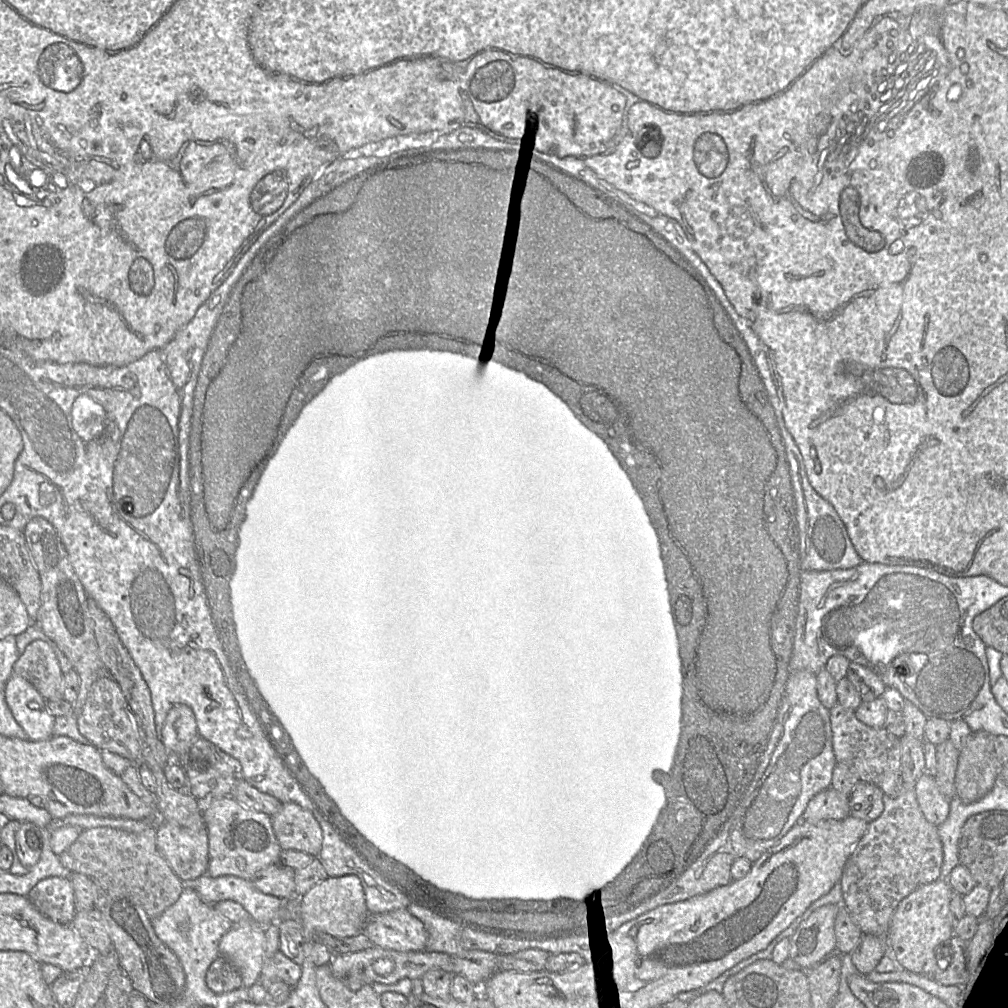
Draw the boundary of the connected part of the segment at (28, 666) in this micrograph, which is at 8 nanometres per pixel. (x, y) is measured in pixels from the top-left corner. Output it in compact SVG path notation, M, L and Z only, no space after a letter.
M43 640L26 647L14 663L12 674L28 680L45 700L64 698L64 674L53 649Z

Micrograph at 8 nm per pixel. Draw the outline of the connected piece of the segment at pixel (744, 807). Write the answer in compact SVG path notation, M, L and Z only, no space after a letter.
M807 670L790 671L780 712L761 764L750 788L718 836L711 842L697 861L672 885L636 909L620 915L584 934L562 939L535 941L518 940L485 934L483 932L475 932L470 929L463 929L461 936L462 946L465 950L489 952L497 955L514 955L526 950L542 950L552 956L561 954L584 955L613 935L625 923L659 906L685 901L698 895L708 893L715 888L729 884L733 880L731 876L731 867L735 860L738 858L746 858L752 863L756 862L765 852L775 846L776 843L797 824L797 822L802 820L802 815L809 801L819 792L831 787L832 774L836 764L837 761L832 746L830 710L819 700L816 674Z

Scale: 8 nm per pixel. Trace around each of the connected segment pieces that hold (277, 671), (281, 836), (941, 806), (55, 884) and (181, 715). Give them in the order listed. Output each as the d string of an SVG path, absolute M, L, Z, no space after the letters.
M420 349L420 350L392 350L392 351L386 351L386 352L384 352L384 353L379 353L379 354L374 354L374 355L370 355L370 356L366 356L366 357L364 357L364 358L363 358L363 359L361 359L361 360L359 360L359 361L358 361L358 362L357 362L357 363L355 363L355 364L354 364L354 365L352 365L352 366L350 366L350 367L349 367L349 368L348 368L348 369L347 369L347 370L345 370L345 371L344 371L344 372L342 372L342 373L340 373L340 374L338 374L338 375L336 375L336 376L334 376L334 377L332 377L332 378L331 378L331 379L330 379L330 380L329 380L329 382L328 382L328 383L327 383L327 385L326 385L326 386L325 386L325 387L324 387L324 388L323 388L323 389L322 389L322 390L321 390L321 391L320 391L320 392L319 392L319 393L318 393L318 394L316 394L316 395L315 395L315 396L314 396L314 397L313 397L313 398L312 398L312 399L311 399L311 400L310 400L310 401L309 401L309 402L307 402L307 403L306 403L306 404L305 404L305 405L304 405L304 406L303 406L303 408L302 408L302 409L301 409L301 411L300 411L300 413L299 413L299 414L298 414L298 416L297 416L297 417L296 417L296 419L295 419L295 420L294 420L294 422L293 422L293 423L292 423L292 424L291 424L291 426L290 426L290 427L289 427L289 428L288 428L288 430L287 430L287 431L286 431L286 433L285 433L285 434L284 434L284 436L283 436L283 437L282 437L282 439L281 439L281 440L280 440L280 441L279 441L279 443L278 443L278 444L277 444L277 446L276 446L276 448L275 448L275 450L274 450L274 452L273 452L273 454L272 454L272 455L271 455L271 456L270 456L270 458L269 458L269 459L268 459L268 461L267 461L267 463L266 463L266 466L265 466L265 468L264 468L264 470L263 470L263 473L262 473L262 475L261 475L261 477L260 477L260 480L259 480L259 482L258 482L258 485L257 485L257 487L256 487L256 489L255 489L255 492L254 492L254 494L253 494L253 496L252 496L252 498L251 498L251 500L250 500L250 501L249 501L249 503L248 503L248 505L247 505L247 509L246 509L246 511L247 511L247 514L246 514L246 519L245 519L245 521L244 521L244 523L243 523L243 524L242 524L242 526L241 526L241 528L240 528L240 532L239 532L239 544L238 544L238 548L237 548L237 551L236 551L236 569L235 569L235 573L234 573L234 575L233 575L233 577L232 577L232 580L231 580L231 583L230 583L230 587L231 587L231 600L232 600L232 607L233 607L233 615L234 615L234 621L235 621L235 625L236 625L236 633L237 633L237 639L238 639L238 640L239 640L239 644L240 644L240 648L241 648L241 652L242 652L242 656L243 656L243 659L244 659L244 661L245 661L245 663L246 663L246 666L247 666L247 668L248 668L248 670L249 670L249 673L250 673L250 675L251 675L251 676L252 676L252 677L253 677L253 679L254 679L254 680L255 680L255 682L256 682L256 684L257 684L257 687L258 687L258 689L259 689L259 691L260 691L260 693L261 693L261 694L262 694L262 696L263 696L263 697L264 697L264 699L265 699L265 700L266 700L266 701L267 701L267 702L268 702L268 704L269 704L269 706L270 706L270 707L271 707L271 709L272 709L272 711L273 711L273 712L274 712L274 713L275 713L275 715L276 715L276 716L277 716L277 717L278 717L278 718L279 718L279 719L280 719L280 721L281 721L281 722L282 722L282 723L283 723L283 725L284 725L284 726L285 726L285 728L286 728L286 729L287 729L287 731L288 731L288 733L289 733L289 734L290 734L290 736L291 736L291 738L292 738L292 740L293 740L293 742L294 742L294 745L295 745L295 746L296 746L296 749L297 749L297 750L298 750L298 752L299 752L299 754L300 754L300 755L301 755L301 757L302 757L302 758L303 758L303 760L304 760L304 761L305 761L305 763L306 763L306 765L307 765L307 767L308 767L308 769L309 769L309 770L310 770L310 772L311 772L311 773L312 773L312 774L313 774L313 775L314 775L314 776L315 776L315 777L316 777L316 778L317 778L317 779L318 779L318 780L319 780L319 781L320 781L320 782L321 782L321 783L322 783L322 785L323 785L323 786L324 786L324 788L325 788L325 790L326 790L326 792L327 792L327 793L328 793L328 794L329 794L329 795L330 795L330 796L331 796L331 797L332 797L332 798L333 798L333 800L334 800L334 801L335 801L335 802L336 802L336 803L337 803L337 804L338 804L338 806L339 806L339 807L340 807L340 810L341 810L341 812L342 812L342 814L343 814L343 815L344 815L344 816L345 816L345 817L346 817L346 818L347 818L347 819L348 819L348 820L349 820L349 821L351 821L351 822L352 822L352 823L353 823L353 825L354 825L354 826L355 826L355 827L356 827L356 828L357 828L357 829L358 829L358 831L359 831L359 832L360 832L360 833L362 833L362 834L363 834L363 835L364 835L364 836L365 836L365 837L366 837L366 838L367 838L367 839L368 839L368 840L370 840L370 841L371 841L371 842L372 842L372 843L373 843L373 844L374 844L374 845L376 845L376 846L377 846L377 847L378 847L378 848L379 848L379 849L380 849L380 850L382 850L382 851L383 851L383 852L385 852L385 853L386 853L386 854L388 854L388 855L389 855L389 856L391 856L391 857L393 857L393 858L395 858L395 859L397 859L397 860L399 860L399 861L401 861L401 862L402 862L402 863L404 863L404 864L405 864L405 865L407 865L407 866L408 866L408 867L409 867L409 868L411 868L411 869L412 869L412 870L413 870L413 871L414 871L414 872L416 872L416 873L417 873L417 874L418 874L418 875L420 875L420 876L421 876L421 877L422 877L422 878L424 878L424 879L425 879L425 880L427 880L427 881L429 881L429 882L431 882L431 883L432 883L432 884L434 884L434 885L435 885L435 886L437 886L437 887L439 887L439 888L441 888L441 889L447 889L447 890L450 890L450 891L454 891L454 892L457 892L457 893L462 893L462 894L464 894L464 895L466 895L466 896L468 896L468 897L471 897L471 898L474 898L474 899L497 899L497 898L520 898L520 899L553 899L553 898L559 898L559 897L569 897L569 898L574 898L574 899L580 899L580 898L583 898L583 897L584 897L584 896L585 896L585 895L586 895L586 893L588 893L588 892L589 892L589 891L590 891L590 890L592 890L592 889L595 889L595 888L597 888L597 887L599 887L599 886L600 886L600 885L602 885L602 884L603 884L603 883L605 883L605 882L607 882L607 881L609 881L609 880L612 880L612 879L613 879L613 878L614 878L614 877L615 877L615 876L616 876L616 875L617 875L617 874L618 874L618 873L619 873L619 872L620 872L620 871L621 871L621 870L622 870L622 869L623 869L623 868L624 868L624 867L625 867L625 866L626 866L626 865L627 865L627 864L628 864L628 863L629 863L629 862L630 862L630 861L631 861L631 859L632 859L632 858L633 858L633 857L634 857L634 855L635 855L635 854L636 854L636 853L637 853L637 852L638 852L638 851L639 851L639 849L640 849L640 848L641 848L641 846L642 846L642 844L643 844L643 842L644 842L644 841L645 841L645 839L646 839L646 838L647 838L647 836L648 836L648 835L649 835L649 833L650 833L650 831L651 831L651 828L652 828L652 826L653 826L653 824L654 824L654 822L655 822L655 820L656 820L656 818L657 818L657 816L658 816L658 813L659 813L659 811L660 811L660 810L661 810L661 808L662 808L662 807L663 807L663 805L664 805L664 803L665 803L665 792L664 792L664 788L663 788L663 787L662 787L662 786L661 786L661 785L659 785L659 784L658 784L658 783L656 783L656 782L655 782L655 781L653 781L653 779L652 779L652 776L651 776L651 773L652 773L652 771L653 771L653 770L655 770L655 769L661 769L661 770L663 770L663 771L665 771L665 772L668 772L668 771L669 771L669 770L670 770L670 768L671 768L671 765L672 765L672 761L673 761L673 756L674 756L674 752L675 752L675 749L676 749L676 746L677 746L677 743L678 743L678 738L679 738L679 733L680 733L680 701L681 701L681 696L682 696L682 674L681 674L681 661L680 661L680 656L679 656L679 648L678 648L678 640L677 640L677 634L676 634L676 629L675 629L675 625L674 625L674 621L673 621L673 618L672 618L672 614L671 614L671 606L670 606L670 603L669 603L669 592L668 592L668 584L667 584L667 581L666 581L666 576L665 576L665 569L664 569L664 565L663 565L663 561L662 561L662 558L661 558L661 553L660 553L660 547L659 547L659 541L658 541L658 538L657 538L657 535L656 535L656 532L655 532L655 531L654 531L654 528L653 528L653 527L652 527L652 525L651 525L651 523L650 523L650 520L649 520L649 518L648 518L648 515L647 515L647 513L646 513L646 511L645 511L645 509L644 509L644 505L643 505L643 503L642 503L642 500L641 500L641 498L640 498L640 497L639 497L639 495L638 495L638 493L637 493L637 492L636 492L636 490L635 490L635 489L634 489L634 487L633 487L633 486L632 486L632 483L631 483L631 482L630 482L630 480L629 480L629 478L628 478L628 476L627 476L627 474L626 474L626 473L625 473L625 472L624 472L624 470L623 470L623 469L622 469L622 468L621 468L621 467L620 467L620 465L619 465L619 463L618 463L618 461L617 461L617 460L616 460L616 458L615 458L615 457L614 457L614 456L613 456L613 454L612 454L612 452L611 452L611 450L610 450L610 449L609 449L609 448L608 448L608 446L607 446L607 444L606 444L606 443L605 443L605 442L604 442L604 441L603 441L603 440L602 440L602 439L600 439L600 438L599 438L599 437L598 437L598 436L596 436L596 435L595 435L595 434L594 434L594 433L593 433L593 432L591 432L591 431L590 431L590 430L589 430L589 429L587 429L587 428L586 428L586 426L585 426L585 425L584 425L584 424L583 424L583 423L582 423L582 422L581 422L581 421L580 421L580 420L579 420L579 418L577 418L577 417L576 417L576 416L575 416L575 415L574 415L574 413L573 413L573 412L572 412L572 411L571 411L571 409L570 409L570 408L569 408L569 407L568 407L568 405L567 405L567 404L566 404L566 403L565 403L565 402L564 402L564 401L563 401L563 400L562 400L562 399L561 399L561 398L559 398L559 397L558 397L558 396L557 396L557 395L556 395L556 394L554 394L554 393L553 393L553 392L552 392L552 391L551 391L551 390L549 390L549 389L548 389L548 388L547 388L547 387L546 387L546 386L545 386L545 385L543 385L543 384L542 384L542 383L540 383L540 382L537 382L537 381L535 381L535 380L533 380L533 379L531 379L531 378L529 378L529 377L528 377L528 376L527 376L527 375L525 375L525 374L524 374L524 373L522 373L522 372L519 372L519 371L517 371L517 370L515 370L515 369L511 369L511 368L509 368L509 367L507 367L507 366L504 366L504 365L502 365L502 364L500 364L500 363L498 363L498 362L495 362L495 361L493 361L493 360L491 360L491 359L487 359L487 358L484 358L484 357L474 357L474 356L468 356L468 355L462 355L462 354L459 354L459 353L452 353L452 352L445 352L445 351L435 351L435 350L427 350L427 349Z
M284 803L280 811L271 816L272 827L282 850L300 851L318 858L322 846L322 830L314 816L295 803Z
M926 772L920 776L915 785L915 794L927 821L936 827L941 825L949 814L949 800L939 791L932 774Z
M49 877L39 881L27 898L45 917L71 926L76 910L73 887L68 877Z
M175 704L167 713L162 727L161 742L165 748L177 758L188 750L197 736L192 709L185 704Z

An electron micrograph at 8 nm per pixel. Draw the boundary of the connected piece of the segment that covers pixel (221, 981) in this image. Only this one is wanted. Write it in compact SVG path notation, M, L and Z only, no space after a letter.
M222 955L212 962L206 973L206 984L216 994L242 987L240 971Z

